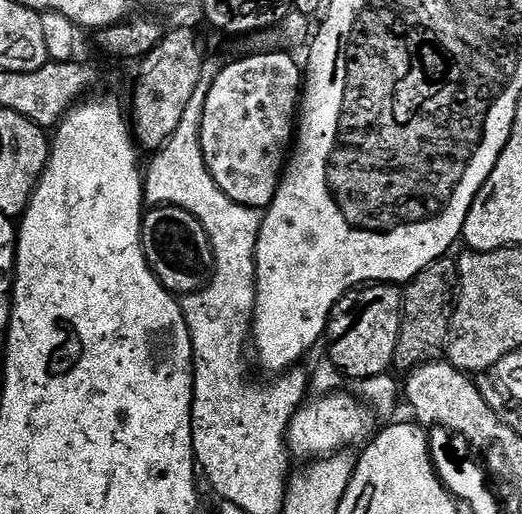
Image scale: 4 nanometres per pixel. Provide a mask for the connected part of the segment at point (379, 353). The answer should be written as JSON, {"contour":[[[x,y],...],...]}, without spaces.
{"contour":[[[396,284],[373,285],[362,290],[361,307],[377,310],[373,322],[365,317],[356,321],[331,347],[330,362],[348,380],[362,381],[386,374],[393,365],[398,343],[398,323],[401,313],[402,290]]]}

